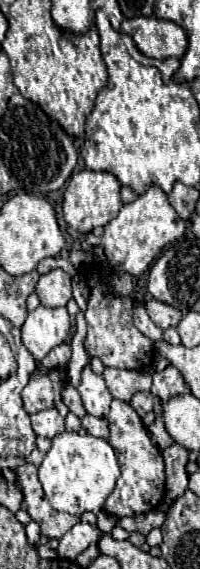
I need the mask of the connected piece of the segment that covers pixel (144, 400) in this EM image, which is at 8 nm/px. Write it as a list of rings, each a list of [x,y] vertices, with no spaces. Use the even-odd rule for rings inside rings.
[[[135,392],[129,406],[143,418],[153,410],[153,394],[151,392]]]

